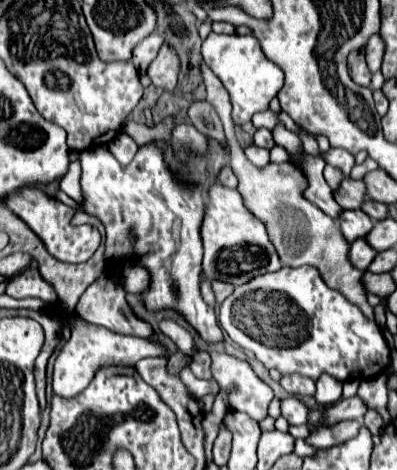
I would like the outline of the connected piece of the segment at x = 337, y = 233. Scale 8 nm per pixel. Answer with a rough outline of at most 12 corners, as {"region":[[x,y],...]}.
{"region":[[202,61],[244,205],[284,267],[312,265],[366,317],[374,309],[340,225],[285,162],[254,167],[236,143],[228,91]]}

